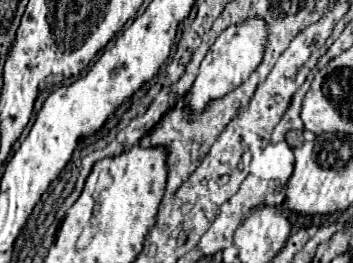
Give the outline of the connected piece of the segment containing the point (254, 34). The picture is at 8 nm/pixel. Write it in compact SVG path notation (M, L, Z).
M248 18L240 24L232 24L228 26L218 38L216 42L210 46L206 58L200 64L200 72L190 88L188 94L188 106L196 112L204 110L204 106L214 100L214 98L222 98L224 94L232 92L234 88L238 88L244 80L248 80L248 76L258 68L258 64L264 58L264 50L266 50L266 42L268 42L268 30L266 30L266 22L264 18Z

